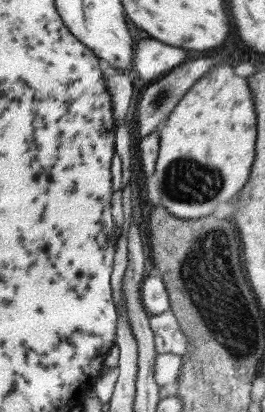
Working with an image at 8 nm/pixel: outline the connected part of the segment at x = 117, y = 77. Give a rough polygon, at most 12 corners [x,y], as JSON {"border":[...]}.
{"border":[[99,59],[117,127],[125,121],[132,95],[128,73]]}

